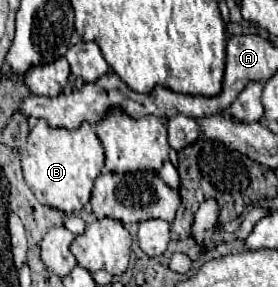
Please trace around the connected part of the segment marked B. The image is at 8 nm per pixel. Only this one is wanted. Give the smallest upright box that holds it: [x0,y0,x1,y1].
[21,119,103,215]

